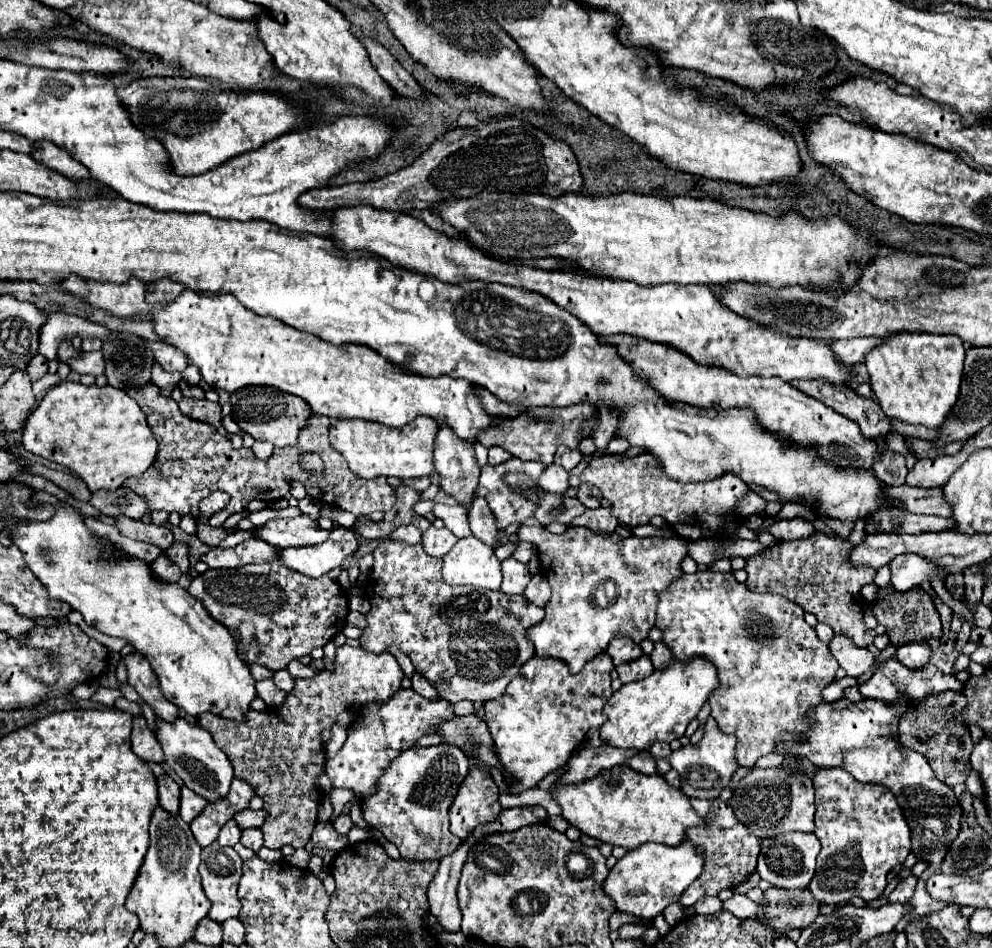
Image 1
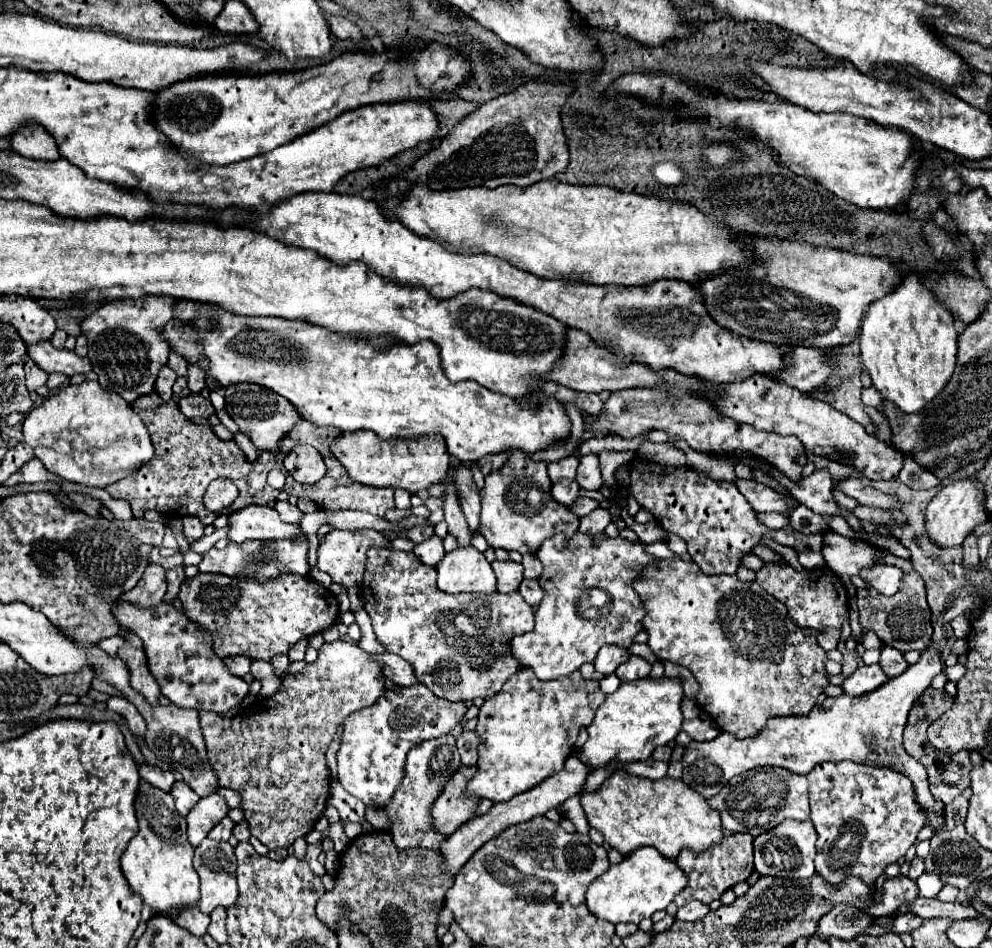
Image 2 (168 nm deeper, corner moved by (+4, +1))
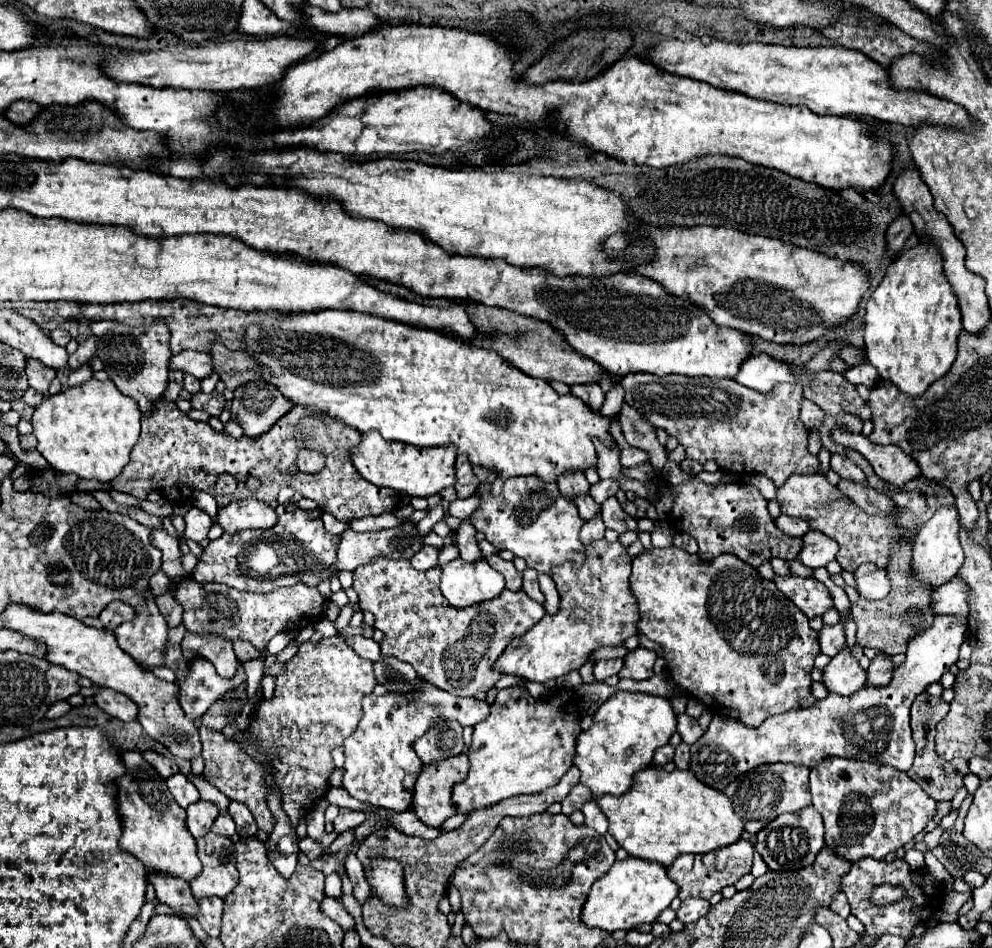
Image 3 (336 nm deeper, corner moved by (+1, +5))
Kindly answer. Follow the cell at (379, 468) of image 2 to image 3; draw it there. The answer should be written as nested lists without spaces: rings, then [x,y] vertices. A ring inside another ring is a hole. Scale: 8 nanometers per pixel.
[[[376,431],[362,435],[362,441],[350,449],[352,465],[358,473],[378,487],[390,487],[410,497],[430,497],[456,483],[454,447],[410,447],[408,443],[384,441]]]

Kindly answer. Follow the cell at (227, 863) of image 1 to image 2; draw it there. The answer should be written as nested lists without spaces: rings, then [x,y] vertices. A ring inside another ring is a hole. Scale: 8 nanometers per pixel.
[[[207,837],[195,847],[193,867],[201,877],[201,897],[197,907],[203,913],[211,913],[219,905],[231,907],[237,901],[237,863],[229,843],[219,843]]]

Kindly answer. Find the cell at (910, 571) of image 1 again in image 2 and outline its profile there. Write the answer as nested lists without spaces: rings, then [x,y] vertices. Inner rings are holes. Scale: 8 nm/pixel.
[[[873,565],[873,567],[865,567],[859,577],[873,589],[877,589],[881,595],[895,595],[895,591],[899,591],[901,585],[901,569],[899,567],[891,567],[891,565]]]

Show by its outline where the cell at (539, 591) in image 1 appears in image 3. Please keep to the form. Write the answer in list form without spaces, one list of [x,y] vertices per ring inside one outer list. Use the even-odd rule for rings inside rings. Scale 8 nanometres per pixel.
[[[524,569],[524,585],[522,589],[538,603],[544,603],[544,595],[540,591],[540,585],[538,585],[538,579],[536,579],[536,571],[534,569]]]

